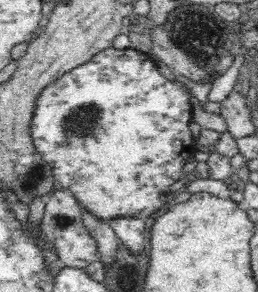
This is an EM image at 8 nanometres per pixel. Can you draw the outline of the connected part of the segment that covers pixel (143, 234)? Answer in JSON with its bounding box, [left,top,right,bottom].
[109,217,149,255]

